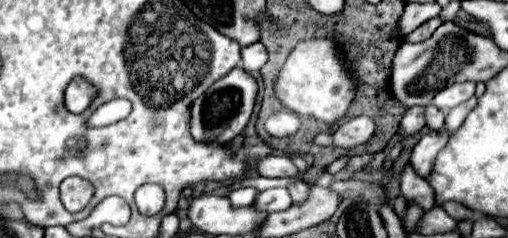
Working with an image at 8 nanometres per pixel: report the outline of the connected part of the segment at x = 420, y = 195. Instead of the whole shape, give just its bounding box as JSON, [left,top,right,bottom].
[401,165,435,211]

